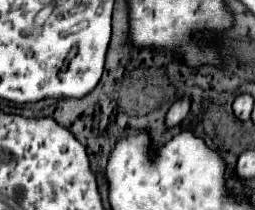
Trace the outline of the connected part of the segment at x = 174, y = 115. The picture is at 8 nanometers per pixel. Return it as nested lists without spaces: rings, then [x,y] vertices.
[[[189,96],[179,98],[167,112],[167,126],[171,128],[171,126],[179,124],[181,120],[185,120],[185,116],[189,114],[189,108],[191,108],[191,98]]]

